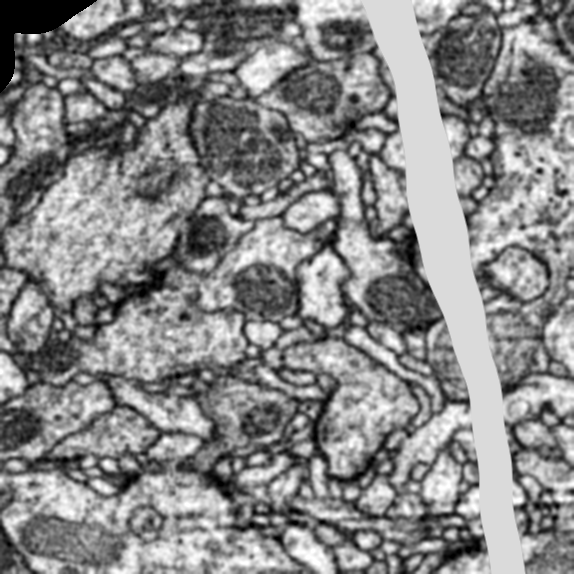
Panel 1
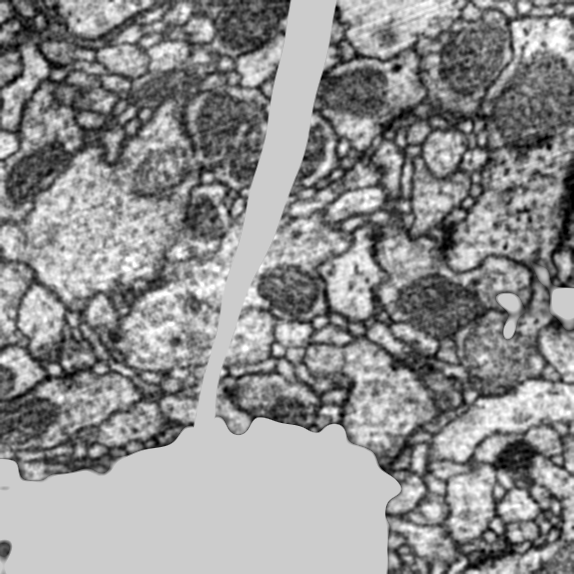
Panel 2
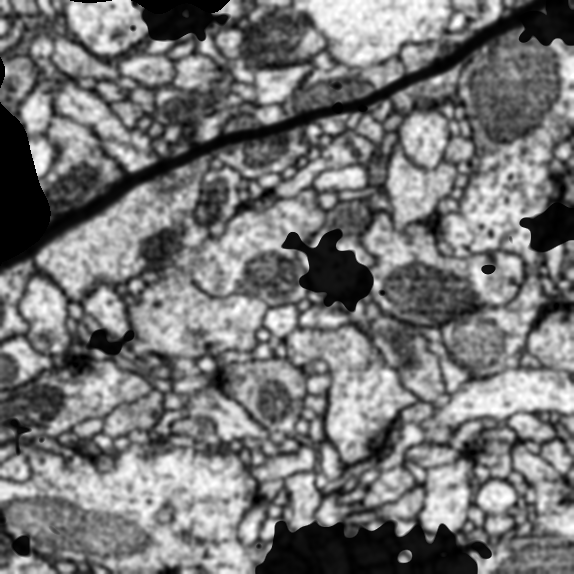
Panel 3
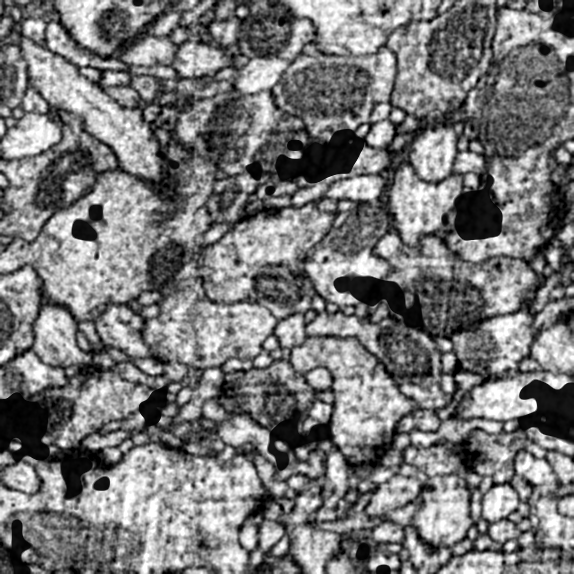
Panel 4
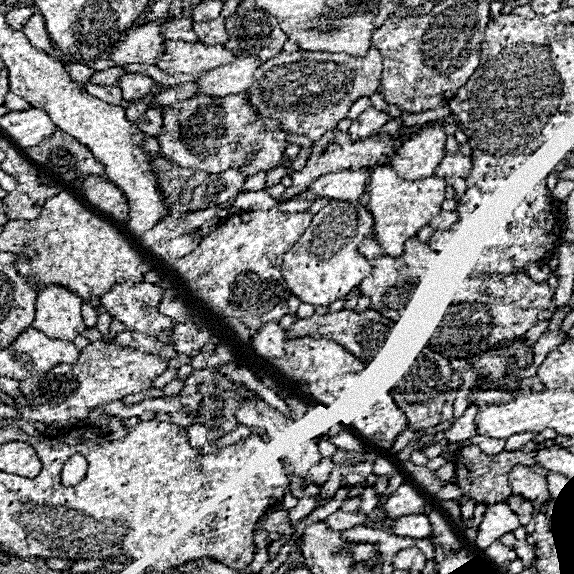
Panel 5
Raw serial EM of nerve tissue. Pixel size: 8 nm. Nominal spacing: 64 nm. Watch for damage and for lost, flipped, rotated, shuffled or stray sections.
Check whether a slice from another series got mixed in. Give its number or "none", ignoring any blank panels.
none

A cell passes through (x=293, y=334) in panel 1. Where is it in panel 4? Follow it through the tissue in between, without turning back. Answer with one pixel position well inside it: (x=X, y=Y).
(x=412, y=357)

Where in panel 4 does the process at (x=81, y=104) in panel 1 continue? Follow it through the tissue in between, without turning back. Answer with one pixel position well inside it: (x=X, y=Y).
(x=127, y=97)

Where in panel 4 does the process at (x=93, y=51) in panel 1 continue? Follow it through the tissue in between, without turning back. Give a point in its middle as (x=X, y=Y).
(x=166, y=26)

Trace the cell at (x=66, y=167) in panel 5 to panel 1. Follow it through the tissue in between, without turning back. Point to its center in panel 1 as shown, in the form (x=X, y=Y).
(x=42, y=148)

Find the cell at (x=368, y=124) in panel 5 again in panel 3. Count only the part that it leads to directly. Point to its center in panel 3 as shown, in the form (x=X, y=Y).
(x=368, y=128)

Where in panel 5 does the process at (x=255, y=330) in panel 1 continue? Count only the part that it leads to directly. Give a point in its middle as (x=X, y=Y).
(x=268, y=341)

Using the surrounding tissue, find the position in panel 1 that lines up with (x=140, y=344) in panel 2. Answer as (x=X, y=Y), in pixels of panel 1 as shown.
(x=126, y=350)

